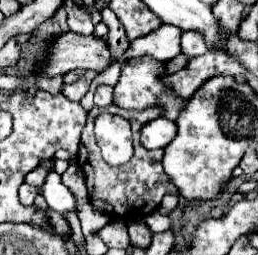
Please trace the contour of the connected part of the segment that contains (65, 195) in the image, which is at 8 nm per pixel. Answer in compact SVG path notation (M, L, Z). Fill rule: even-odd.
M53 170L49 172L45 184L41 186L41 194L43 194L47 206L51 210L55 210L57 214L61 214L61 216L77 214L77 198L67 186L63 186L61 176L57 172L53 172Z

